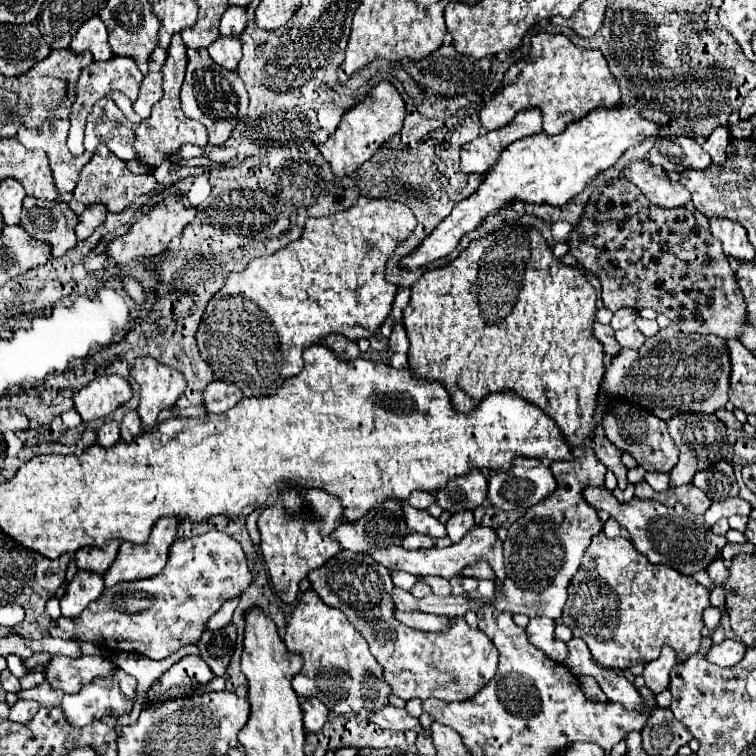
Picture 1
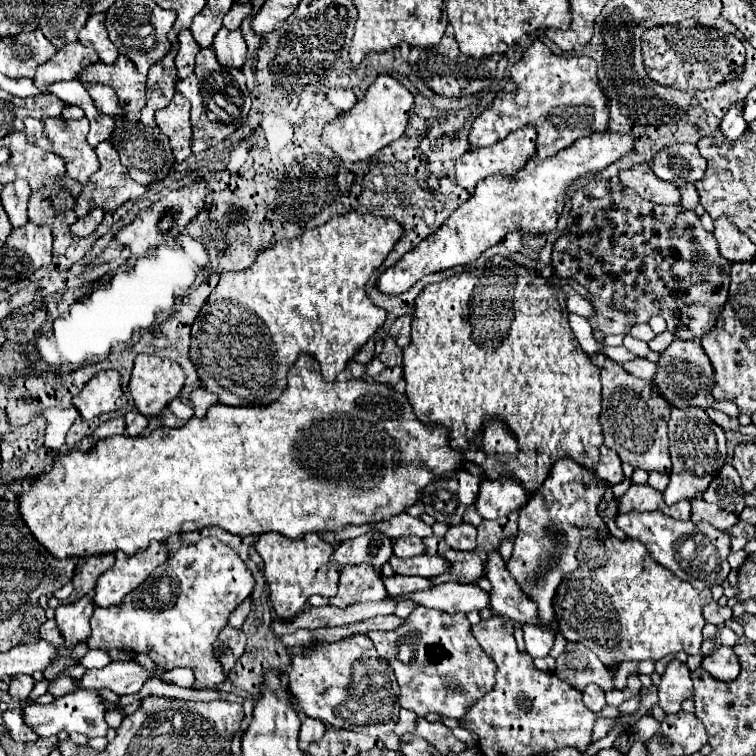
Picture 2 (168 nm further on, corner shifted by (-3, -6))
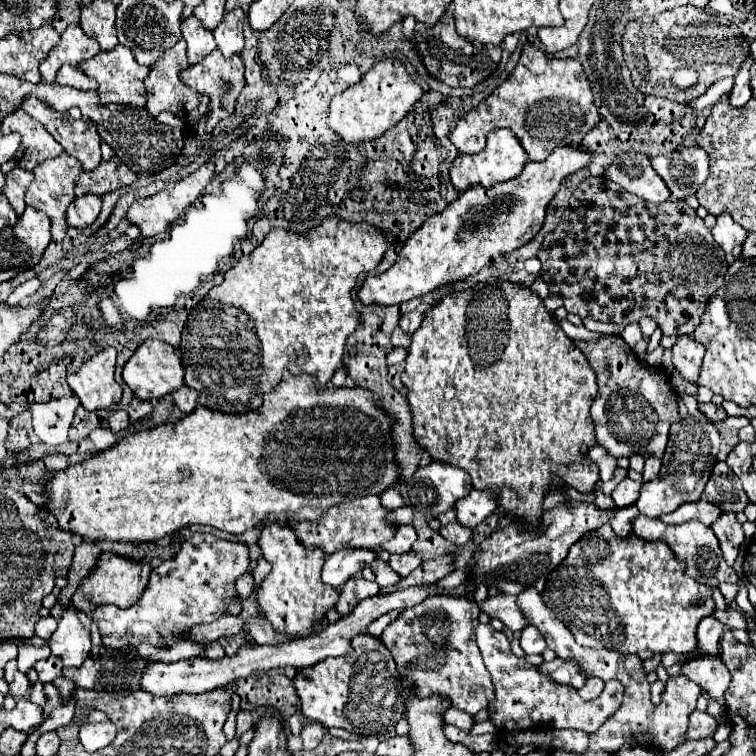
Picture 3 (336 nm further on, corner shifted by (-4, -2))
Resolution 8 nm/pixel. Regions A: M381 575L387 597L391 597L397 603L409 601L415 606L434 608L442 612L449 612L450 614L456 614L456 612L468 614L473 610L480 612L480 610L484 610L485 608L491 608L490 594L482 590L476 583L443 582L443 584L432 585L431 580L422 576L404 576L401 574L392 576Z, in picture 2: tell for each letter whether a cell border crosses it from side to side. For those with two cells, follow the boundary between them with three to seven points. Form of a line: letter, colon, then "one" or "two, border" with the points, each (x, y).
A: two, border (432, 586), (396, 595), (392, 598)

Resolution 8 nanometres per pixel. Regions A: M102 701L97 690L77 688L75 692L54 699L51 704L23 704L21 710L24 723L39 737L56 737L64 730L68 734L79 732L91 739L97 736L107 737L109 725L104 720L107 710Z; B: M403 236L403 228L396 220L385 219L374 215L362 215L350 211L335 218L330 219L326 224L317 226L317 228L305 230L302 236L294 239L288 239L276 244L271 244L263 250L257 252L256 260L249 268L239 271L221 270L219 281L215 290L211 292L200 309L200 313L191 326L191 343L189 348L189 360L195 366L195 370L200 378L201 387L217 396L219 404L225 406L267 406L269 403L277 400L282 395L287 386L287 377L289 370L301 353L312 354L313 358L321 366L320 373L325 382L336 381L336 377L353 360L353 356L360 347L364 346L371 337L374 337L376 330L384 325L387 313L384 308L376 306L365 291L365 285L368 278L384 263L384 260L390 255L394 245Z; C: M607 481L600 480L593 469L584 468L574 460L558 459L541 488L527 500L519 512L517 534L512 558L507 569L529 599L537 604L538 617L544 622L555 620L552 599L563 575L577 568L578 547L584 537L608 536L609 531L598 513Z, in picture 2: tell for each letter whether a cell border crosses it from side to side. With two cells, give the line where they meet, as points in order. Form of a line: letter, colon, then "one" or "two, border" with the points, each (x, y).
A: one
B: one
C: one

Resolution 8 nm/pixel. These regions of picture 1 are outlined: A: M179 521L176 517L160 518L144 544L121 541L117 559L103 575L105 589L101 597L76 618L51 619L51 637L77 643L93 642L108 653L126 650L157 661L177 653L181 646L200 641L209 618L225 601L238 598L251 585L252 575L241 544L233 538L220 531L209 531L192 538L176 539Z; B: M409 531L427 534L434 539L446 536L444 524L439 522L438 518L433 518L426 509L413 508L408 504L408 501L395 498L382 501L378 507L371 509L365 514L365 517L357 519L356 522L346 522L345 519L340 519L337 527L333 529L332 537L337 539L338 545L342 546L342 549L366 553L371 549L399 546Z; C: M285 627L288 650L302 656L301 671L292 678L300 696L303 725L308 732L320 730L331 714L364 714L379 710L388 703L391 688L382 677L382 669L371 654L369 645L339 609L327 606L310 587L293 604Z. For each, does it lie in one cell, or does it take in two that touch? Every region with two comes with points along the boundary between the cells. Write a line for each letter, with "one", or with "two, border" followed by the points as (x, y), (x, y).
A: two, border (176, 539), (172, 542), (165, 565), (159, 573), (150, 577), (120, 581), (105, 587)
B: two, border (402, 501), (405, 525), (409, 530)
C: two, border (300, 697), (315, 696), (331, 713)

